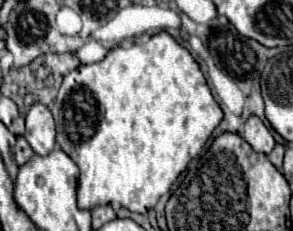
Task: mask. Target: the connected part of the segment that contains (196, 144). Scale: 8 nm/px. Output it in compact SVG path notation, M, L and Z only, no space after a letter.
M165 31L129 47L117 45L103 61L73 69L65 75L51 113L57 123L57 145L81 171L77 203L87 211L111 203L131 213L147 213L171 189L189 161L203 151L211 133L223 121L223 111L213 99L199 63Z

